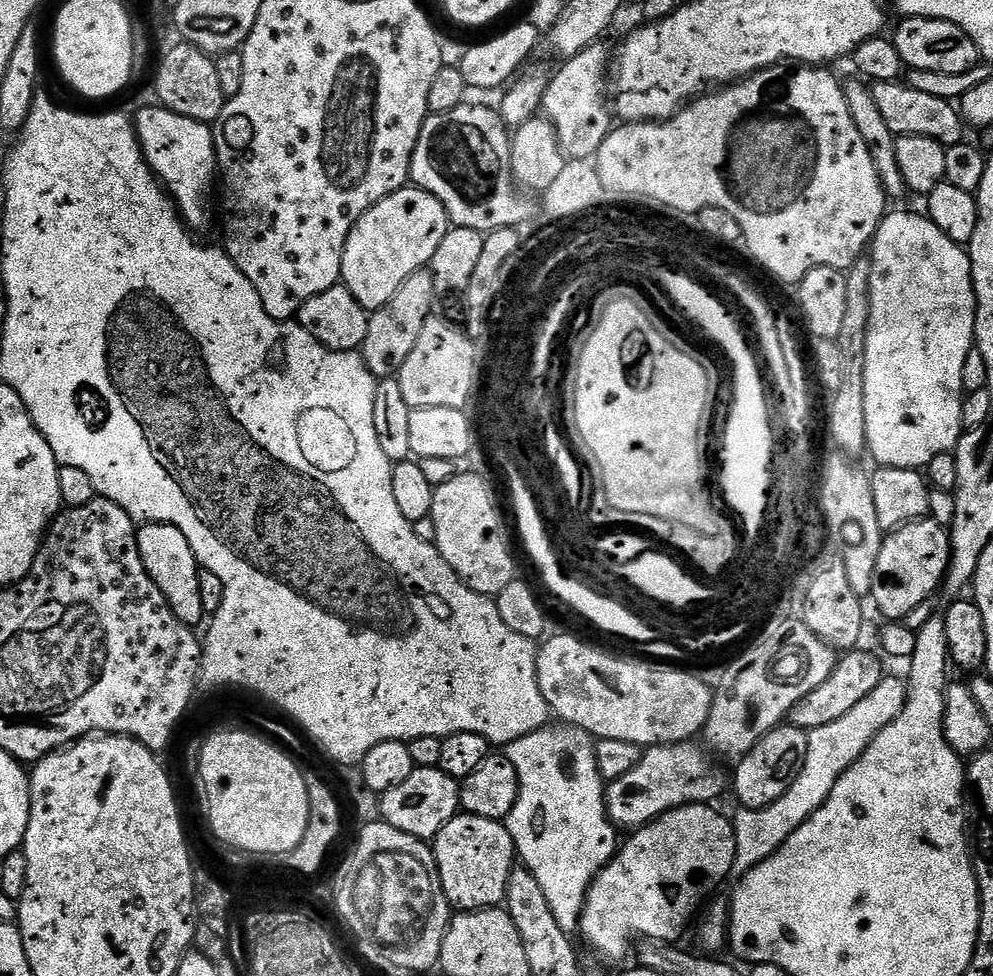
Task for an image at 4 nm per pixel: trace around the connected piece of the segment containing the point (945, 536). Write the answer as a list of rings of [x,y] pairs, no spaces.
[[[931,518],[915,520],[904,524],[895,532],[885,535],[882,550],[878,550],[878,566],[874,566],[874,582],[870,593],[870,600],[876,603],[876,608],[882,615],[888,616],[889,621],[900,622],[915,610],[919,604],[924,604],[943,585],[944,576],[948,573],[948,557],[952,552],[950,532],[945,525],[934,522]]]

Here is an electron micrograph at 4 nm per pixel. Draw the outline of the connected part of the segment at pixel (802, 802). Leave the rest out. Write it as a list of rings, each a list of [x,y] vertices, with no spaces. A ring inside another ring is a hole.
[[[886,674],[866,698],[854,702],[842,718],[837,718],[835,722],[829,722],[827,726],[818,726],[818,730],[810,730],[808,741],[806,742],[806,762],[802,762],[802,770],[798,778],[778,798],[778,802],[770,802],[770,806],[765,808],[745,808],[739,809],[737,816],[731,817],[734,838],[736,839],[736,861],[732,867],[733,873],[743,874],[749,872],[754,866],[758,866],[766,858],[770,858],[830,798],[830,790],[834,790],[834,782],[858,760],[870,746],[870,742],[890,722],[898,716],[904,705],[906,695],[906,684],[892,674]]]

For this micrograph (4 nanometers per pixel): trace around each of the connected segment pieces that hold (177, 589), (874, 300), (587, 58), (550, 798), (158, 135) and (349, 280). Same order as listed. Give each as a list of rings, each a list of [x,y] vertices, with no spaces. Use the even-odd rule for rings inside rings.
[[[144,524],[136,533],[136,541],[138,554],[142,554],[142,562],[146,566],[146,574],[154,578],[154,586],[162,590],[162,598],[166,598],[170,610],[174,610],[174,614],[183,624],[203,625],[206,613],[202,606],[200,585],[202,569],[196,561],[190,542],[186,542],[186,534],[182,534],[182,530],[178,530],[173,524]]]
[[[892,212],[885,215],[878,226],[870,245],[870,322],[866,334],[866,448],[877,461],[877,465],[885,468],[927,469],[930,458],[938,458],[938,454],[946,454],[955,449],[962,433],[965,431],[962,422],[962,406],[965,390],[962,386],[962,365],[966,362],[966,354],[974,346],[976,338],[976,291],[972,288],[972,263],[967,251],[955,244],[927,215],[916,212]]]
[[[597,42],[567,57],[561,64],[564,65],[557,72],[551,73],[542,112],[554,126],[568,160],[592,160],[614,127],[613,113],[609,105],[608,108],[604,105],[604,75],[610,72],[610,52],[608,56],[604,42]]]
[[[552,722],[543,728],[526,734],[522,738],[518,738],[514,743],[507,745],[506,754],[510,758],[510,762],[514,762],[514,770],[518,770],[518,782],[520,783],[518,802],[506,821],[508,833],[516,847],[516,855],[519,863],[527,868],[528,873],[538,882],[538,886],[542,886],[542,894],[546,894],[546,902],[550,902],[550,910],[554,914],[554,919],[557,920],[558,926],[562,926],[562,930],[566,933],[575,933],[580,927],[580,914],[584,910],[584,899],[588,897],[588,887],[590,887],[592,881],[596,879],[596,875],[612,861],[618,847],[618,839],[616,840],[618,829],[616,825],[609,820],[608,807],[604,805],[606,781],[601,778],[600,771],[598,770],[598,762],[596,761],[596,740],[589,732],[581,728],[575,728],[572,724]]]
[[[163,106],[144,108],[135,113],[136,136],[140,140],[140,149],[144,152],[144,160],[152,167],[156,179],[166,189],[169,197],[174,201],[179,215],[189,229],[197,230],[208,220],[208,199],[212,196],[212,179],[218,176],[216,166],[216,147],[212,137],[213,129],[207,124],[198,122],[194,118],[186,118],[182,114],[174,114]]]
[[[405,186],[394,194],[382,198],[362,218],[356,220],[356,225],[350,230],[346,238],[346,246],[342,254],[342,270],[340,279],[344,287],[358,298],[358,302],[369,310],[384,308],[398,294],[398,286],[410,278],[410,274],[425,271],[431,265],[438,245],[442,238],[446,238],[450,221],[442,202],[434,194],[430,194],[425,188]]]

